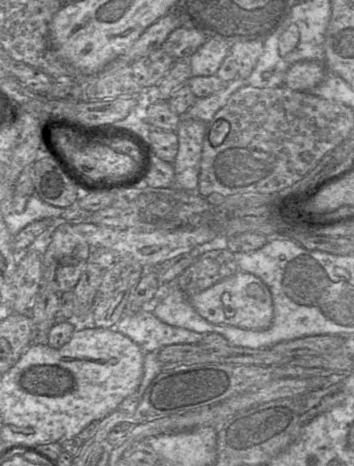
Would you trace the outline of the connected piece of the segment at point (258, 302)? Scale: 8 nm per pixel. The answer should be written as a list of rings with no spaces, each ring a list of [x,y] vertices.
[[[237,271],[186,299],[195,312],[210,324],[261,331],[268,329],[272,323],[273,305],[268,288],[259,278],[246,272]]]

